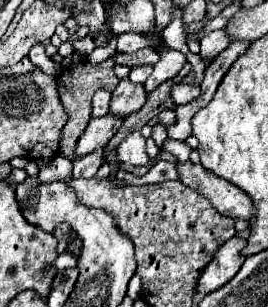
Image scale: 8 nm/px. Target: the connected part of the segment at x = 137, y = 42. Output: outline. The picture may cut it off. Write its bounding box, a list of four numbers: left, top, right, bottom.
[116,33,154,53]

